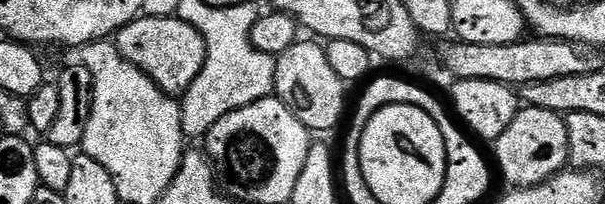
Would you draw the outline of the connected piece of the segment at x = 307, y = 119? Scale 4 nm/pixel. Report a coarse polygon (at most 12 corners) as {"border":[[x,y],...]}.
{"border":[[315,40],[276,57],[275,96],[313,134],[345,120],[346,83]]}

